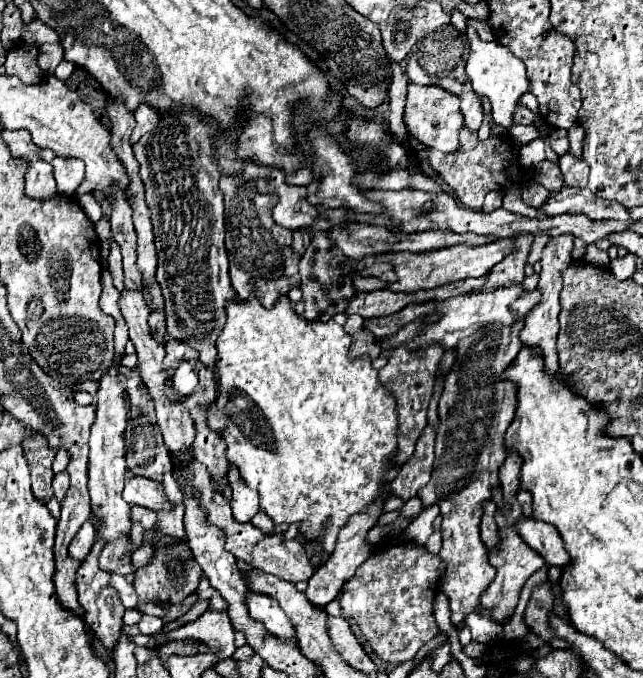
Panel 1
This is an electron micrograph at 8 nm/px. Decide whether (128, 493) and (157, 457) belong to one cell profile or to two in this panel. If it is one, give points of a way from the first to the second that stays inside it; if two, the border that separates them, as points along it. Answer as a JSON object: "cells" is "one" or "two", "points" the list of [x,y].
{"cells":"two","points":[[143,476],[160,482],[164,488],[165,498],[169,501],[170,508],[168,510],[156,511]]}

